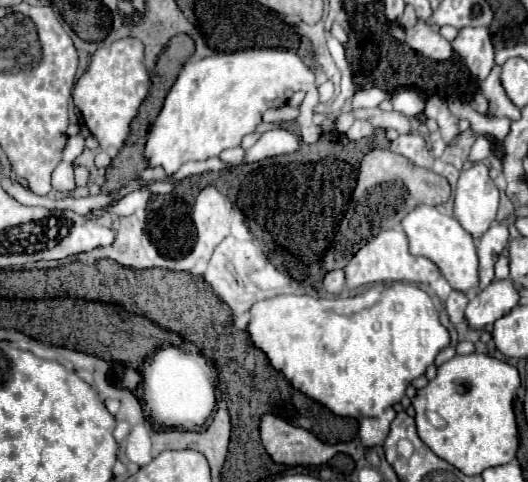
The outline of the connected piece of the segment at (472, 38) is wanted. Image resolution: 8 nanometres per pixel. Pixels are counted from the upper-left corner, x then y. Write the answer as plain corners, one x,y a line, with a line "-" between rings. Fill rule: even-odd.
465,27
459,31
457,39
453,41
455,51
465,59
471,75
477,81
483,81
493,69
493,45
489,39
487,29
479,27

